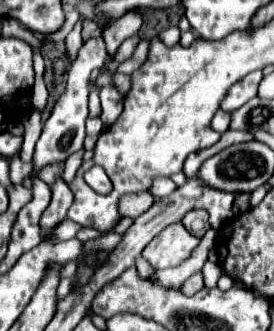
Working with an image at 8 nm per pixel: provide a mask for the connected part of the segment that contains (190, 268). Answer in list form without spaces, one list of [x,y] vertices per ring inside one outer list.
[[[208,230],[204,236],[202,236],[202,242],[200,246],[192,252],[192,258],[188,258],[188,262],[182,262],[180,266],[176,268],[168,268],[168,270],[156,270],[148,280],[152,284],[158,284],[158,286],[164,286],[168,290],[180,290],[182,284],[196,272],[202,270],[204,262],[208,260],[208,252],[210,252],[210,246],[214,248],[216,246],[216,230]]]

